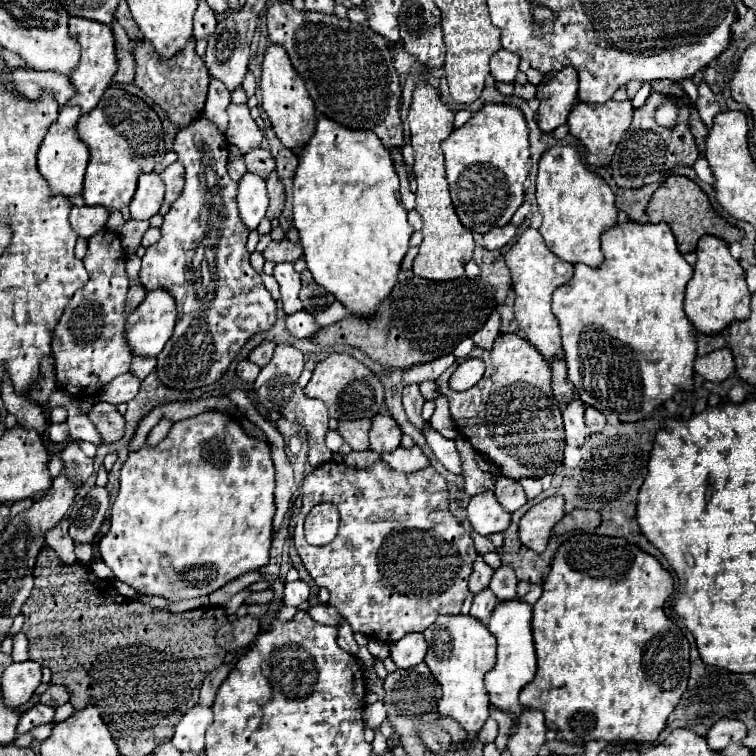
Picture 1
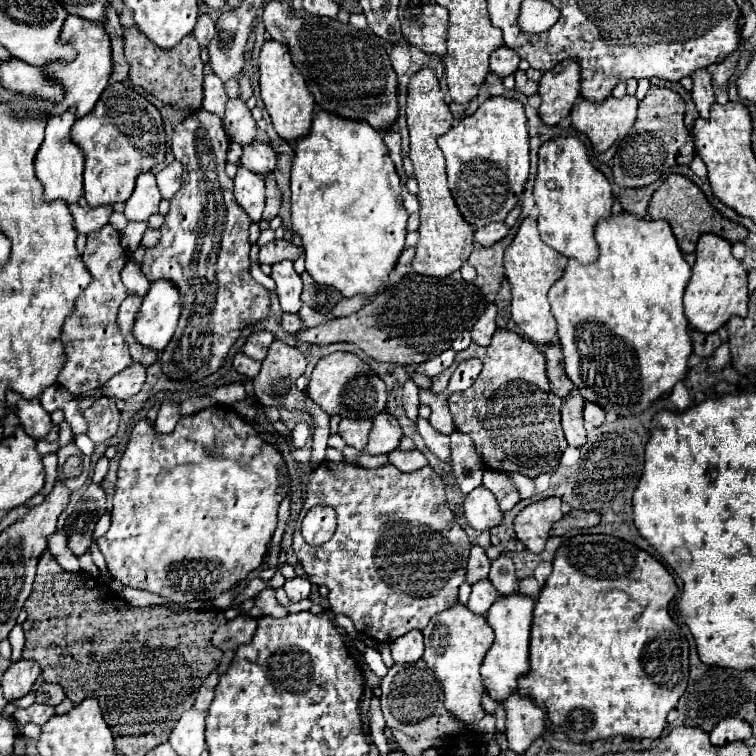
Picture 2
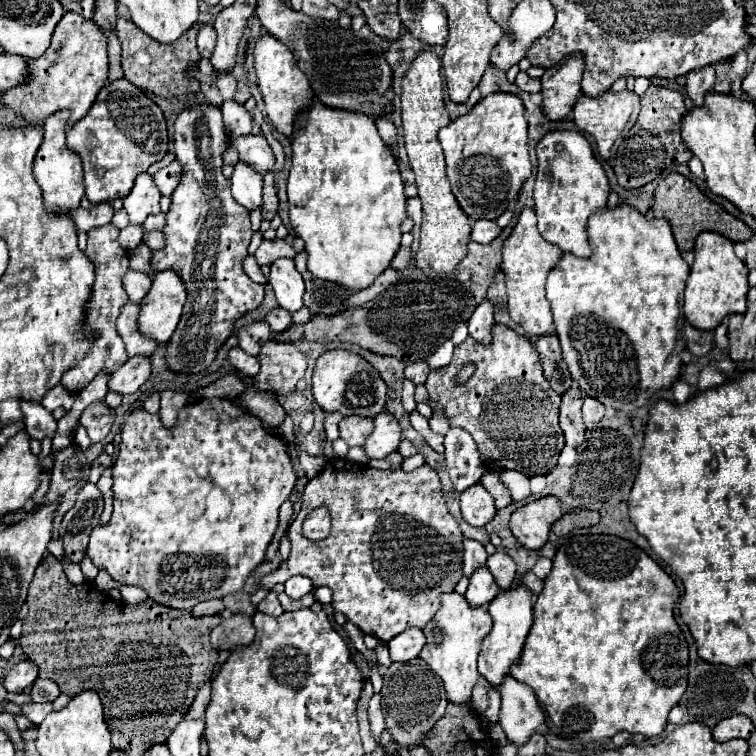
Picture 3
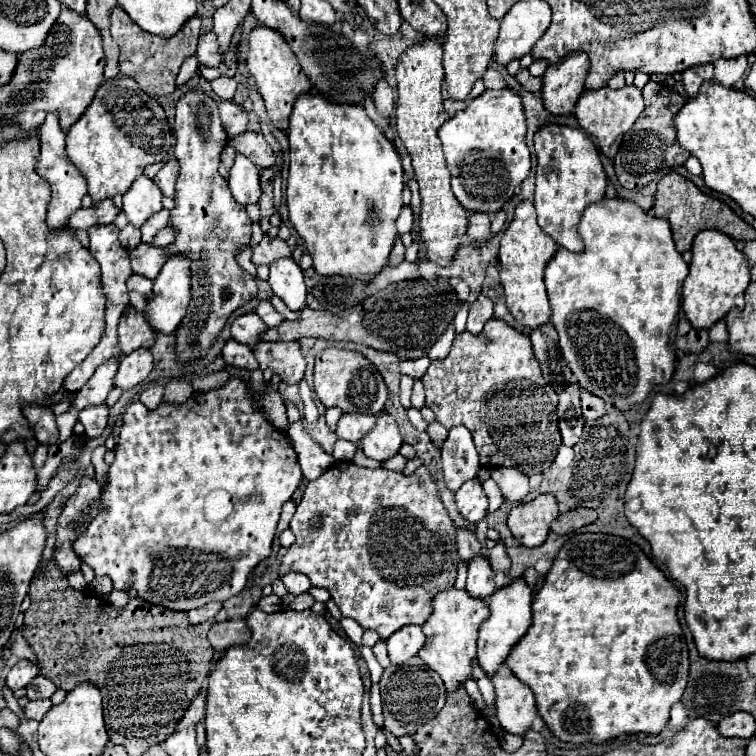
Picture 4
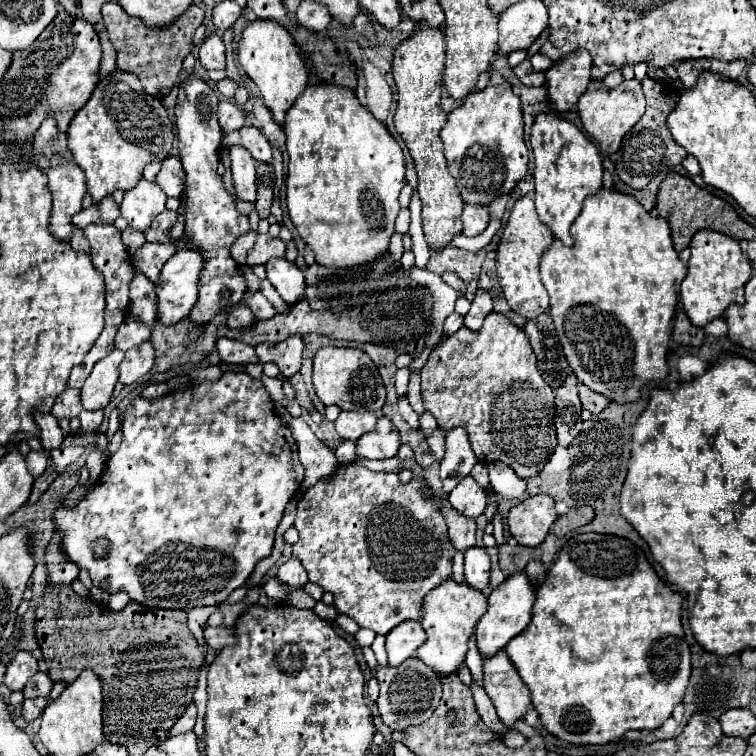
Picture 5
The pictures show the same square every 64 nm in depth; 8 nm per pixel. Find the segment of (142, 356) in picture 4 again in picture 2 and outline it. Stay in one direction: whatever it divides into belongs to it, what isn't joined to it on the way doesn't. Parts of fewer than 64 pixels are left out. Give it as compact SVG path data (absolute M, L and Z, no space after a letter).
M134 362L128 368L124 368L124 372L118 372L116 376L112 376L108 384L104 384L104 396L128 400L130 396L140 392L144 380L146 380L146 366Z

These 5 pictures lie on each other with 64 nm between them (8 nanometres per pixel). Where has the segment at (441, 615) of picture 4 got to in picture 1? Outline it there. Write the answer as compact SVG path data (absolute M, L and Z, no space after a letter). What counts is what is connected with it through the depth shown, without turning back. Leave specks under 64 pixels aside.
M470 614L438 616L438 620L424 630L428 644L426 666L442 686L438 712L454 718L468 734L478 734L488 718L488 692L484 688L484 674L494 666L496 638L492 632Z

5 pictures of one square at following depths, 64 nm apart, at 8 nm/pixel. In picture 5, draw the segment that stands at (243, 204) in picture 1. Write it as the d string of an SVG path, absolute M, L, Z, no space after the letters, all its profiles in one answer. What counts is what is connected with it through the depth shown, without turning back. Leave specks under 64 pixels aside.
M230 146L230 170L236 186L236 194L240 200L254 202L256 200L256 166L248 150Z

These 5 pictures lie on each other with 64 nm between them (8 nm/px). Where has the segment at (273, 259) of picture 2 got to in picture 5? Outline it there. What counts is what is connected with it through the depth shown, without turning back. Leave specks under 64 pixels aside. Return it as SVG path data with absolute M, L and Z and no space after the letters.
M270 234L258 236L256 244L252 246L252 250L246 256L246 264L254 266L254 264L266 264L270 258L276 256L284 256L286 252L286 244L280 238L272 238Z

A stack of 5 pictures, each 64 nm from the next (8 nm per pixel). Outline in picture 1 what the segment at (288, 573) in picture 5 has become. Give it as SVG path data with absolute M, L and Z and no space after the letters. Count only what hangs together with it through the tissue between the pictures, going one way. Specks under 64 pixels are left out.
M296 580L296 582L286 582L286 590L284 590L284 604L286 606L298 606L300 602L308 600L310 596L310 588L306 582Z

